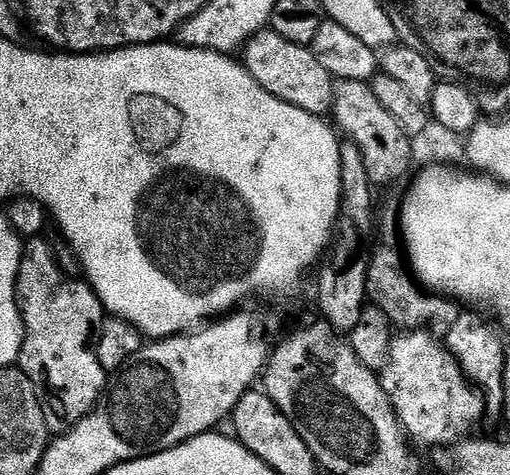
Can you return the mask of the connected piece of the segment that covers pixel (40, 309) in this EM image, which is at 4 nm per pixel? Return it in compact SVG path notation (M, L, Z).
M42 236L28 238L25 239L22 248L22 259L20 260L20 268L18 269L18 311L22 313L22 323L26 329L26 343L22 345L22 355L18 358L17 365L34 382L36 396L40 400L42 411L44 412L46 427L55 435L60 435L65 434L67 430L71 430L76 424L80 424L80 420L84 420L84 416L88 416L94 410L103 397L108 385L108 371L102 367L100 360L96 356L96 339L104 321L104 307L89 282L83 280L81 277L78 277L79 279L70 278L74 276L71 276L59 266L53 245L49 241L45 242L46 240Z

